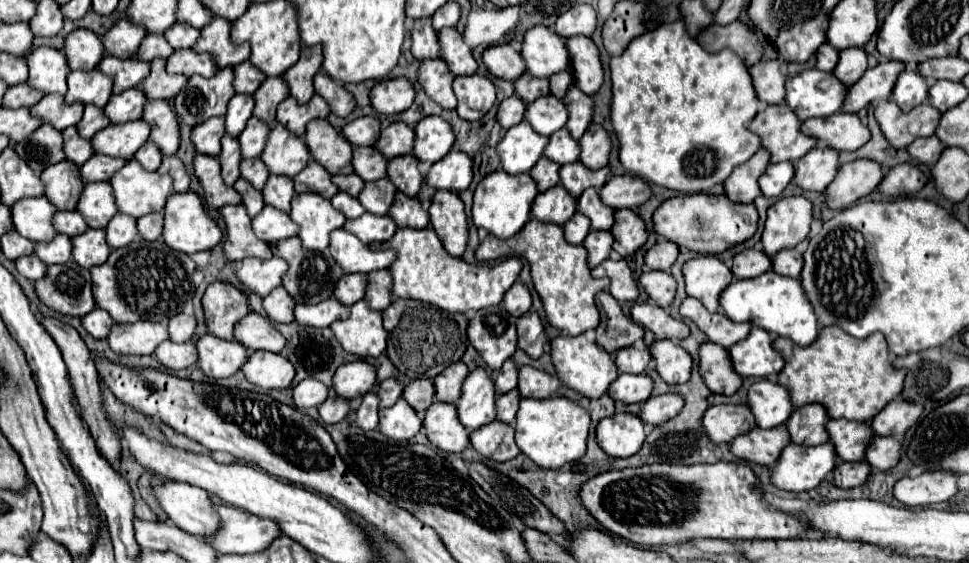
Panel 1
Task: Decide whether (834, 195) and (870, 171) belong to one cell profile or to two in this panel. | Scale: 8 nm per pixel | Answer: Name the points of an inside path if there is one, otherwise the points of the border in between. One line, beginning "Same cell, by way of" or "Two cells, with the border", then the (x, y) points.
Same cell, by way of (854, 181)

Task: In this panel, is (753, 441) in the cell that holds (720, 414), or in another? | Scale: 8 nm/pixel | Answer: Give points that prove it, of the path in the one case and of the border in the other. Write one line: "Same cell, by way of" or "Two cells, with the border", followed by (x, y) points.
Two cells, with the border (729, 445), (737, 437), (740, 437), (741, 435), (746, 435), (747, 433), (749, 433), (749, 431), (751, 431), (751, 429), (754, 429), (756, 426)

